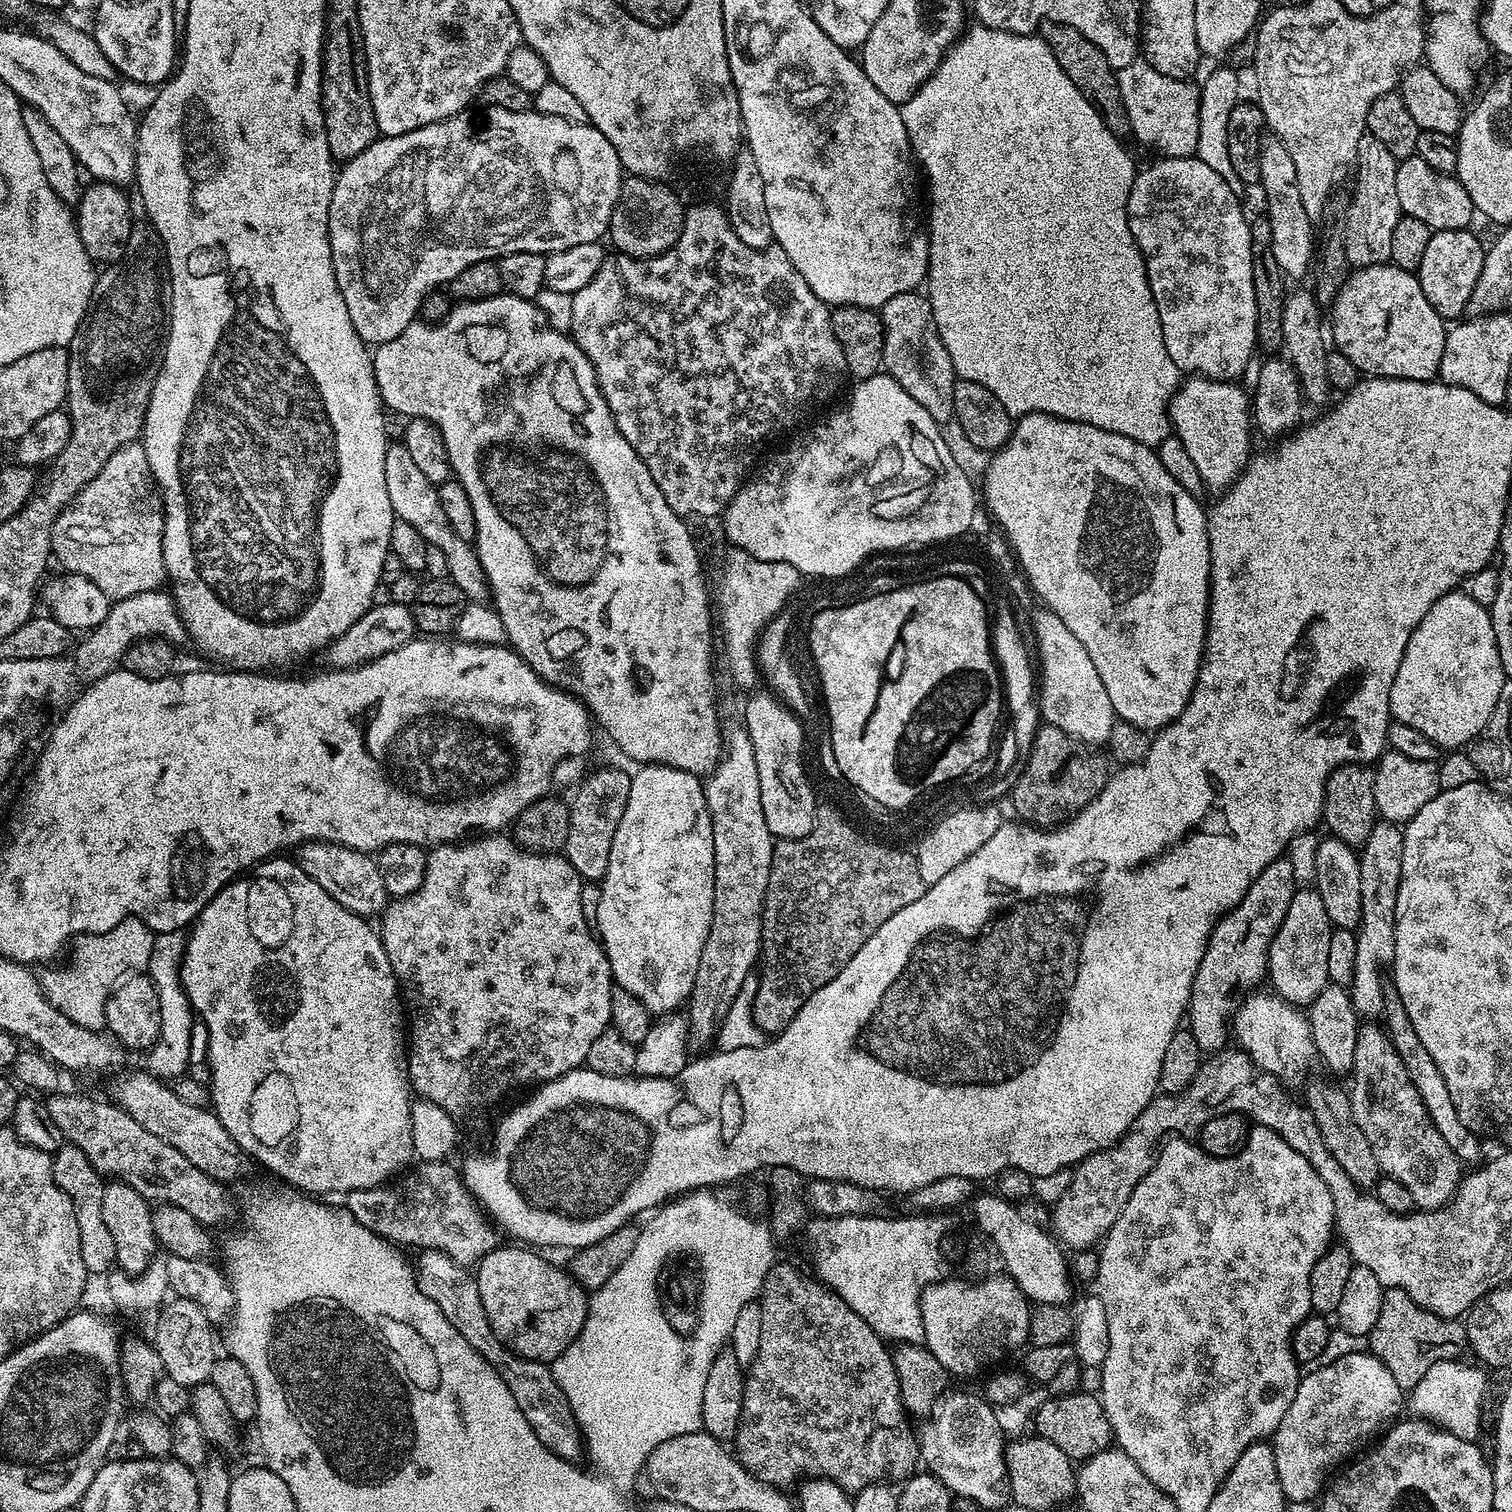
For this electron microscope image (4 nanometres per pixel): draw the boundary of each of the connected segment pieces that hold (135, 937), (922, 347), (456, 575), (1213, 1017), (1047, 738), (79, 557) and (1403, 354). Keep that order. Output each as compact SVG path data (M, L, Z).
M136 917L124 919L110 931L83 933L73 941L72 956L66 966L39 973L47 1000L84 1029L105 1029L105 1005L109 996L126 977L147 969L155 937L155 932Z
M923 291L907 292L906 294L894 294L894 298L890 298L890 302L886 302L878 310L880 322L884 327L884 341L882 342L882 365L883 371L887 375L894 378L894 382L898 382L898 386L902 386L902 390L906 390L906 394L910 394L910 398L914 398L914 402L918 402L918 406L922 406L922 410L926 410L926 414L930 414L930 418L934 418L937 422L951 421L953 419L952 407L954 406L954 386L958 379L954 366L950 362L950 354L946 354L946 346L942 346L942 338L938 334L938 326L934 322L934 314L932 307L928 301L927 295Z
M396 440L388 445L385 479L393 515L413 526L422 538L426 538L429 545L442 550L446 556L448 577L462 590L465 599L472 602L485 601L489 595L488 584L473 543L451 526L446 510L442 507L439 487L417 467L408 448L401 441Z
M1288 858L1275 860L1262 870L1262 874L1258 874L1258 878L1254 878L1242 902L1217 919L1208 939L1206 954L1202 954L1198 974L1194 974L1186 1009L1187 1031L1194 1034L1194 1042L1198 1042L1201 1053L1215 1054L1227 1045L1224 1043L1230 1040L1232 1018L1241 1000L1259 989L1263 985L1260 983L1265 983L1270 942L1274 942L1274 934L1278 934L1286 910L1290 910L1290 898L1294 898L1296 891L1295 866Z
M1040 726L1023 769L1010 791L1019 819L1025 824L1049 829L1078 815L1104 789L1110 775L1109 761L1103 756L1104 761L1096 752L1099 751L1058 730L1058 726Z
M143 443L127 444L124 448L119 448L114 454L110 454L110 460L106 462L106 466L102 466L102 470L98 470L98 474L92 481L87 484L72 499L71 504L60 513L52 527L52 556L61 564L65 573L73 572L82 578L90 578L90 582L94 582L94 586L98 586L98 590L102 590L102 594L106 594L109 601L115 602L122 598L130 598L134 594L142 594L143 592L155 592L161 587L160 583L165 583L166 573L164 571L164 498L160 494L159 488L156 486L156 480L152 476L150 470L150 462L146 462L147 450L144 449Z
M1379 264L1355 269L1345 280L1336 301L1330 306L1330 340L1335 351L1346 354L1354 362L1357 373L1365 377L1385 376L1391 380L1431 380L1437 379L1442 362L1442 350L1446 346L1446 322L1426 302L1422 294L1420 277L1416 272L1407 272L1395 264Z

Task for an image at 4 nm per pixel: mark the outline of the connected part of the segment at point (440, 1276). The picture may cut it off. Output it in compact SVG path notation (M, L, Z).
M421 1251L414 1260L416 1281L426 1294L446 1314L446 1322L470 1342L491 1368L506 1382L508 1394L514 1398L516 1411L522 1413L524 1420L530 1422L534 1434L538 1434L541 1442L564 1460L579 1461L582 1456L582 1437L576 1425L574 1414L570 1410L567 1398L562 1394L558 1382L554 1378L551 1367L542 1360L527 1360L516 1355L511 1348L504 1347L494 1334L490 1322L486 1318L486 1306L482 1306L482 1294L478 1294L478 1282L475 1275L465 1265L458 1264L441 1252Z

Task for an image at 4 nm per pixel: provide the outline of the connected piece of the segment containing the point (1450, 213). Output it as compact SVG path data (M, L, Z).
M1412 155L1397 163L1396 185L1401 213L1410 218L1418 218L1418 222L1426 222L1426 226L1433 232L1458 230L1471 225L1474 209L1470 194L1466 194L1466 186L1462 186L1455 175L1434 170L1434 166L1422 157Z

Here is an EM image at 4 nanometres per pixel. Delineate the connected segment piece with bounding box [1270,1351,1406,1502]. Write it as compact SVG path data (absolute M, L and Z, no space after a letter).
M1371 1351L1351 1352L1309 1372L1301 1379L1286 1418L1270 1437L1278 1480L1288 1502L1315 1501L1325 1491L1332 1468L1339 1469L1351 1452L1359 1453L1371 1436L1379 1437L1406 1404L1405 1389L1394 1382L1394 1374Z

